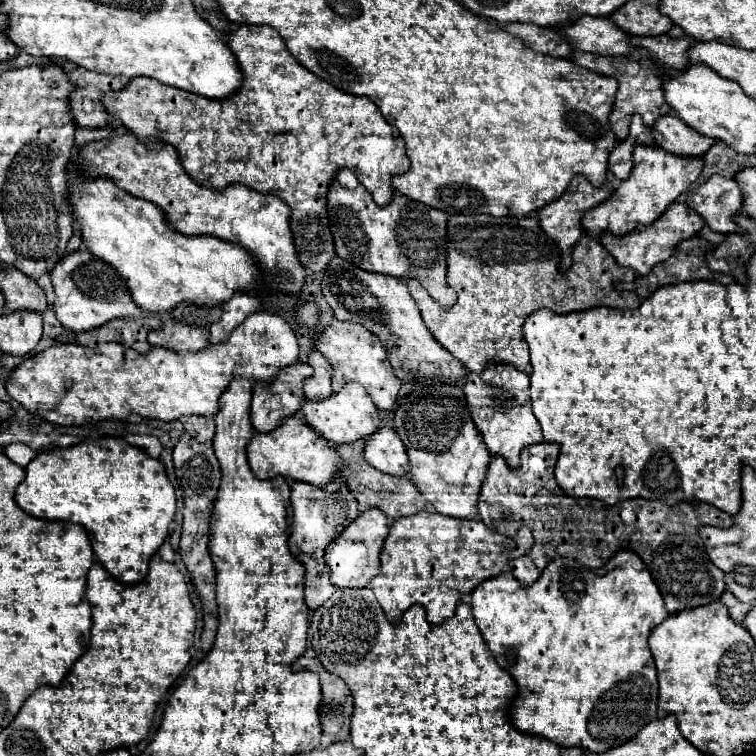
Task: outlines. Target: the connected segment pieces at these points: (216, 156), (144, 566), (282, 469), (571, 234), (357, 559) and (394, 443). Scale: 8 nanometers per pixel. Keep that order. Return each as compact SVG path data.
M242 25L230 35L230 49L234 51L244 73L244 85L234 97L226 101L206 99L154 79L136 77L126 89L106 93L102 99L104 107L142 143L152 139L164 141L178 149L182 167L194 179L194 183L212 187L214 191L222 191L232 183L240 183L262 195L276 195L282 199L290 207L290 231L294 235L298 261L310 271L324 271L330 259L336 255L326 213L326 195L336 173L342 167L350 169L380 207L388 205L394 197L392 177L410 169L404 139L398 129L382 117L370 99L346 95L300 65L276 29Z
M102 437L96 441L82 441L66 449L48 449L36 455L26 467L26 479L18 485L16 503L22 511L36 519L78 523L88 531L94 555L102 567L120 583L136 585L148 575L148 563L168 537L168 525L176 515L176 495L168 481L162 461L152 459L146 451L128 445L124 439Z
M290 417L282 427L270 433L254 433L248 445L248 461L258 479L274 479L276 475L310 483L316 487L326 487L334 475L338 475L344 467L336 447L330 441L322 439L314 429L310 429L302 419Z
M578 175L578 177L574 177L574 179L570 181L570 185L566 187L566 191L564 191L564 195L562 195L560 199L556 199L554 203L548 203L546 207L542 207L542 209L538 211L538 225L542 227L542 231L544 231L544 233L560 247L560 251L562 251L562 259L560 259L560 263L558 263L558 267L560 267L562 271L566 271L566 269L570 267L570 251L572 251L574 243L584 235L584 229L582 229L582 225L580 225L582 215L584 215L588 209L596 207L598 203L606 201L610 195L612 195L612 187L604 185L604 187L600 187L600 189L596 189L596 187L590 185L590 181L586 181L582 175Z
M368 509L358 519L342 531L334 543L326 549L326 565L330 567L330 581L334 587L366 587L374 575L380 571L380 551L384 545L384 539L388 535L388 523L386 515L380 509Z
M390 427L378 429L364 447L366 461L378 471L394 477L402 477L410 473L410 461L406 455L406 447L398 433Z

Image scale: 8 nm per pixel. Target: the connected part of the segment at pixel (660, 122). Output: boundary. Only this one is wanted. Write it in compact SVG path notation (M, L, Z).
M664 115L662 119L656 119L652 135L664 151L682 157L702 157L714 145L714 139L694 131L676 115Z

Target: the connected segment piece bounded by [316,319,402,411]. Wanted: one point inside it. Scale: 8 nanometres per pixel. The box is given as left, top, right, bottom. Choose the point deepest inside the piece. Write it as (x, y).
(355, 354)

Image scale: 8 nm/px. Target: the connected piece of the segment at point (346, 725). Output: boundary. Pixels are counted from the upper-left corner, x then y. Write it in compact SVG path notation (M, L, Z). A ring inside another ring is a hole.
M324 667L318 671L322 685L322 741L320 747L328 747L336 741L346 741L350 737L350 717L352 717L352 695L346 683L336 675L328 673Z

